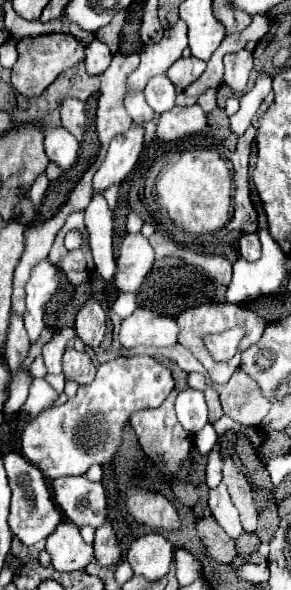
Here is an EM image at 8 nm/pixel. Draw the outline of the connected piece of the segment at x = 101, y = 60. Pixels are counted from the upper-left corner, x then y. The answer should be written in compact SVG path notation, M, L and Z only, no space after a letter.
M93 39L91 45L85 49L85 67L89 75L105 73L105 69L111 65L111 59L113 59L113 53L99 39Z

